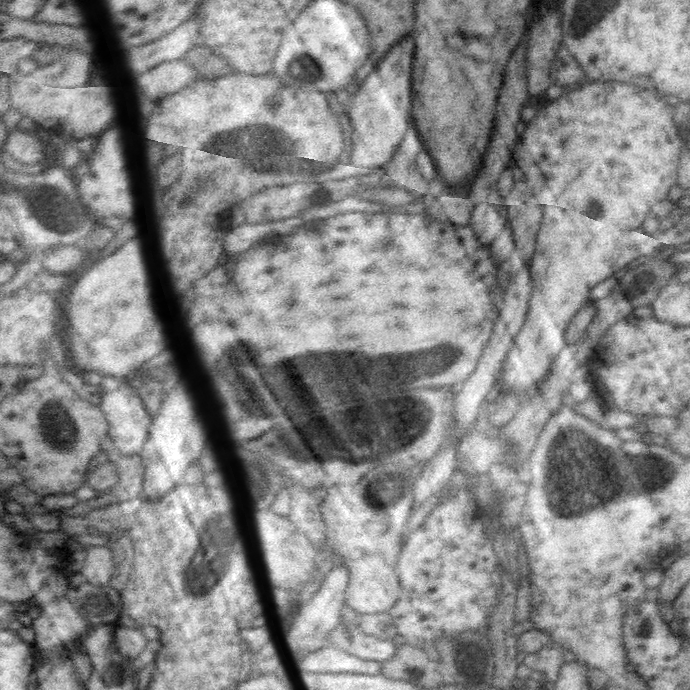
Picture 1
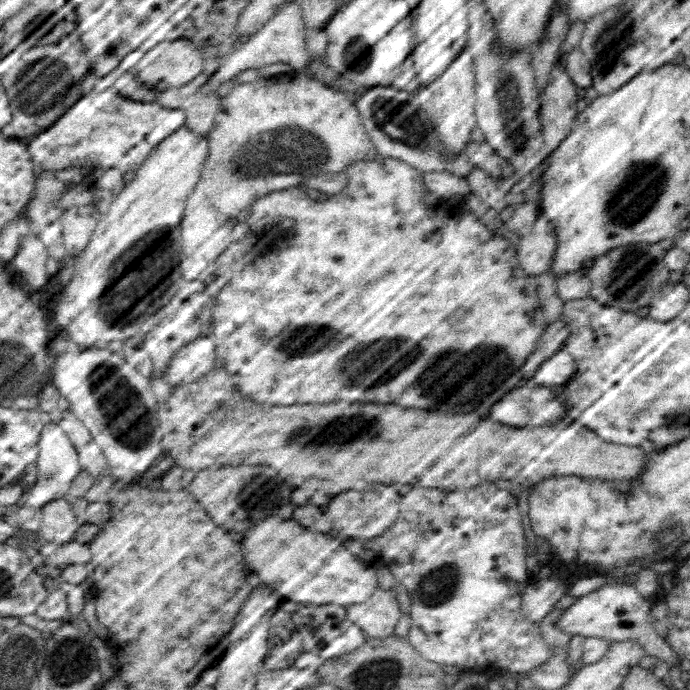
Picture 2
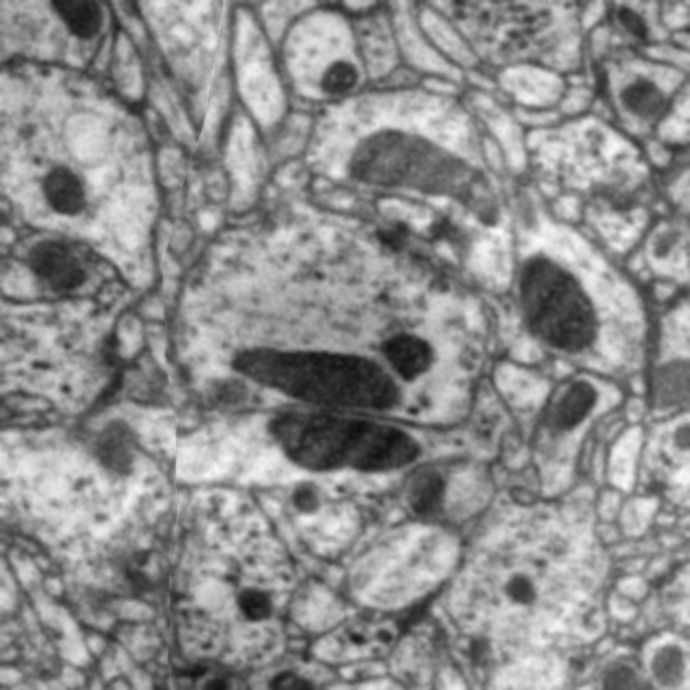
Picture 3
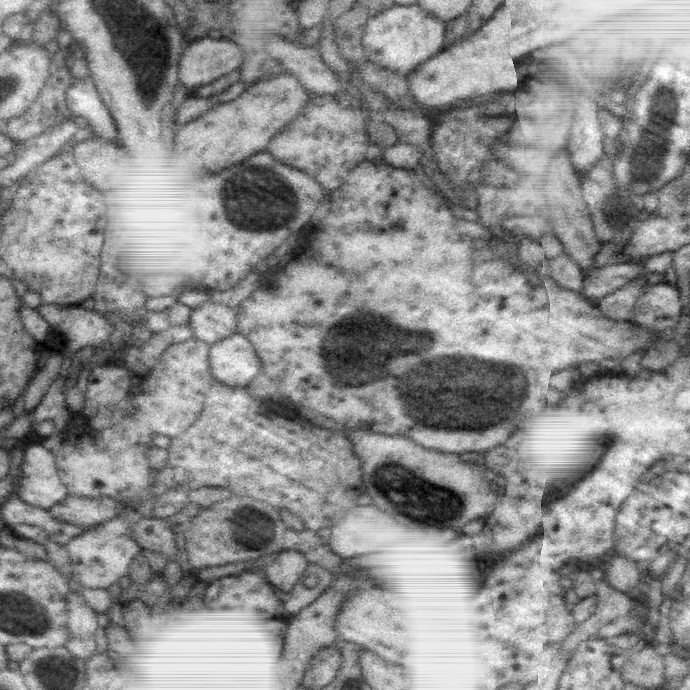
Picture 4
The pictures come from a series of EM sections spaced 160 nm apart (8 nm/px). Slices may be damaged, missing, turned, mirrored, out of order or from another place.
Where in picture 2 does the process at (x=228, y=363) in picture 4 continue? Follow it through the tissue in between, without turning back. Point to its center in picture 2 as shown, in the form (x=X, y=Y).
(x=198, y=358)

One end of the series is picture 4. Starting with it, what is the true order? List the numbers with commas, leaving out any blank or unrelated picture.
4, 2, 3, 1

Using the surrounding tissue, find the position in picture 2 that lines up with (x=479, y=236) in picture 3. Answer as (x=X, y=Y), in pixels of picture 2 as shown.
(x=208, y=221)

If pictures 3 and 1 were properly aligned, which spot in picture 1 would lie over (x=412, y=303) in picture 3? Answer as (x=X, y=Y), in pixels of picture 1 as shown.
(x=262, y=302)

